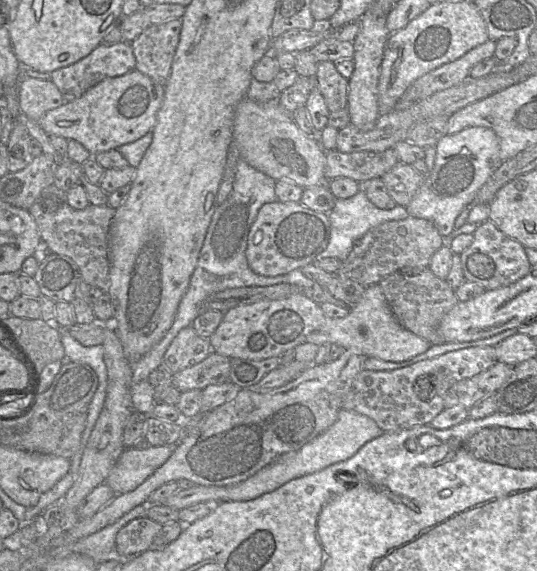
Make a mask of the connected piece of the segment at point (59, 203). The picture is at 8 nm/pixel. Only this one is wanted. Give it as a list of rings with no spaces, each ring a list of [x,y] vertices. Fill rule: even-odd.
[[[51,184],[43,189],[28,211],[38,226],[41,239],[51,251],[71,258],[88,285],[107,292],[110,269],[108,234],[115,210],[108,204],[97,206],[91,203],[82,210],[74,209],[67,202],[66,192]]]

